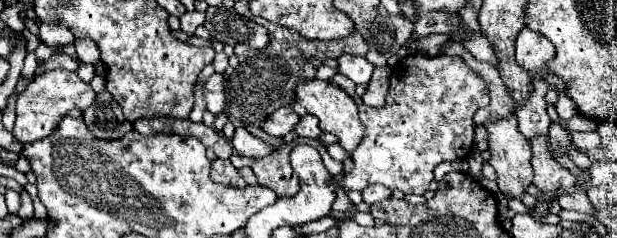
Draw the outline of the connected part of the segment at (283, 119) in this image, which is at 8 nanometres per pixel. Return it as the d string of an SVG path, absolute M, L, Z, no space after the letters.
M281 107L269 117L265 117L265 121L261 121L261 129L273 137L285 137L289 131L295 129L297 123L299 115L289 107Z

